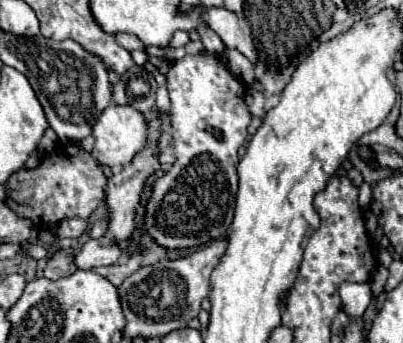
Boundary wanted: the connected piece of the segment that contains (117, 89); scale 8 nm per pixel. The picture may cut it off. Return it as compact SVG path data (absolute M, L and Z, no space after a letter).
M120 79L116 85L112 85L112 97L114 97L114 103L118 103L118 105L130 103L130 97L126 95L126 81Z

